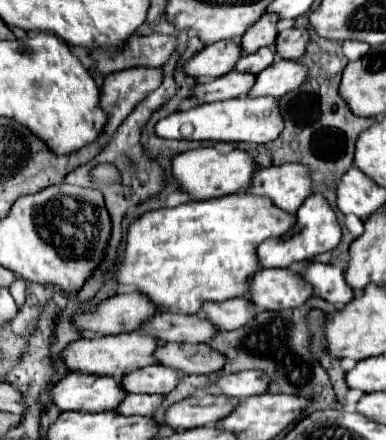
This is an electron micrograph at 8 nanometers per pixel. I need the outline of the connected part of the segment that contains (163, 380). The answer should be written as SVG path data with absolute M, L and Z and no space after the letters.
M147 366L141 370L135 370L121 378L121 384L127 392L139 392L139 394L169 394L179 380L183 378L181 370L173 370L171 366Z

